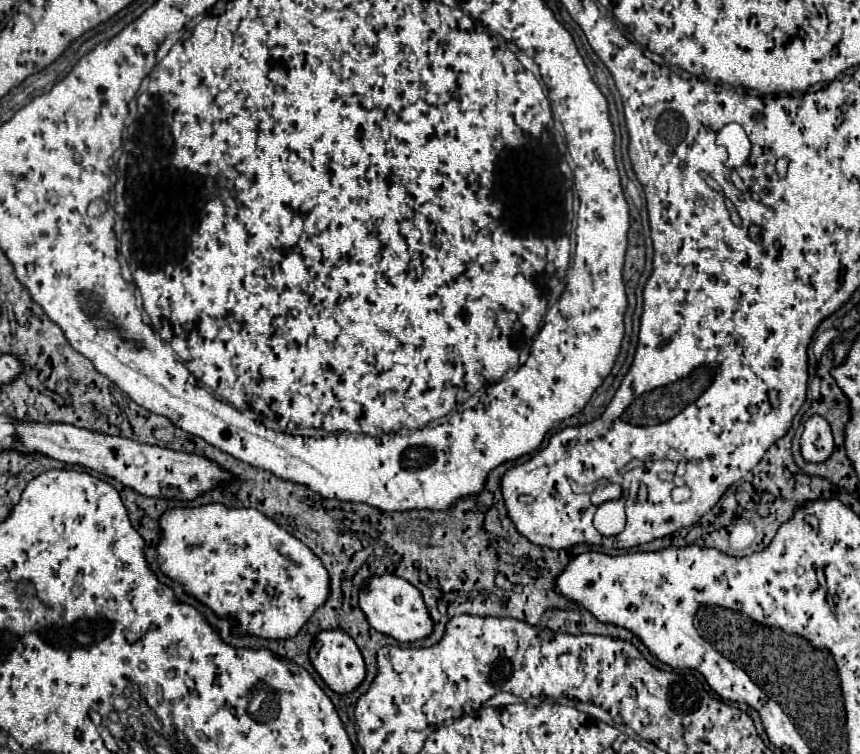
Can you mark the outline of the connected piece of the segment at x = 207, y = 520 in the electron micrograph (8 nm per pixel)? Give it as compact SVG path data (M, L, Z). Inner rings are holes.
M223 504L169 508L161 514L159 528L161 538L155 550L161 572L179 582L189 596L211 608L215 616L233 620L233 636L249 634L265 640L289 640L297 636L301 626L327 600L329 576L321 560L255 508L227 508Z

